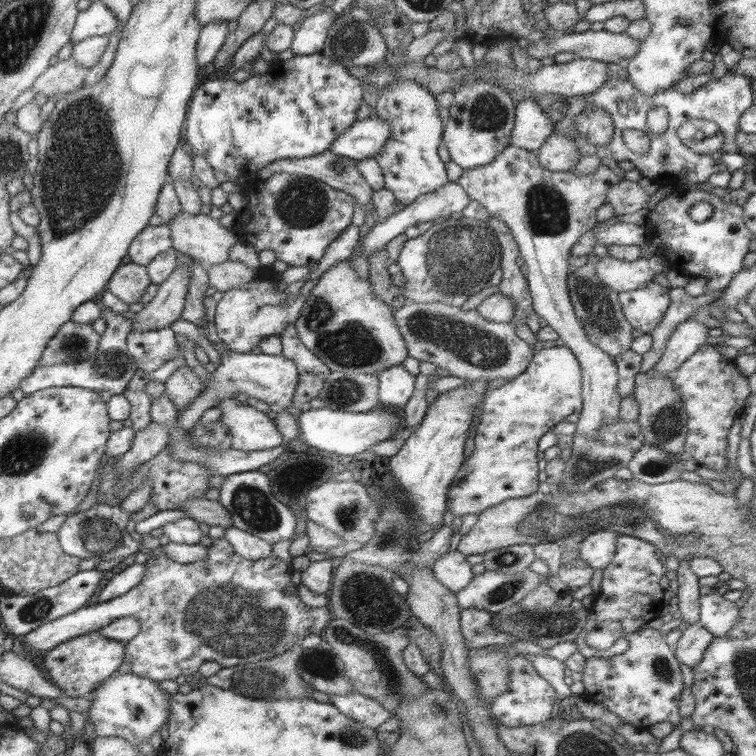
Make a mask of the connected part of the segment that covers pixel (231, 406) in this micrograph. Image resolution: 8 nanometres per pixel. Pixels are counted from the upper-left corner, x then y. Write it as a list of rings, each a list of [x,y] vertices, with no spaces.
[[[222,398],[214,407],[222,412],[219,420],[227,427],[235,450],[265,450],[284,442],[274,420],[247,403]]]

